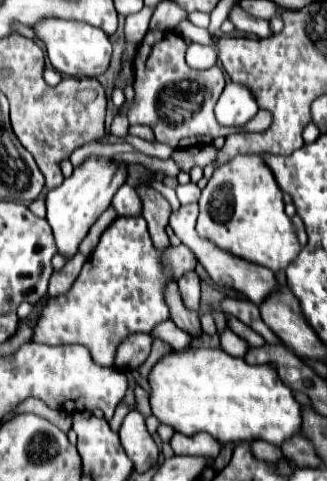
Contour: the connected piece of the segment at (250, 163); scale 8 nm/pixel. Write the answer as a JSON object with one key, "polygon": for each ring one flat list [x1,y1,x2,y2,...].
{"polygon":[[237,155,215,167,213,177,201,191,199,209,197,231,203,237,225,251,259,263,271,271,285,269,301,251,291,219,283,211,283,193,273,177,273,171,261,157]]}

